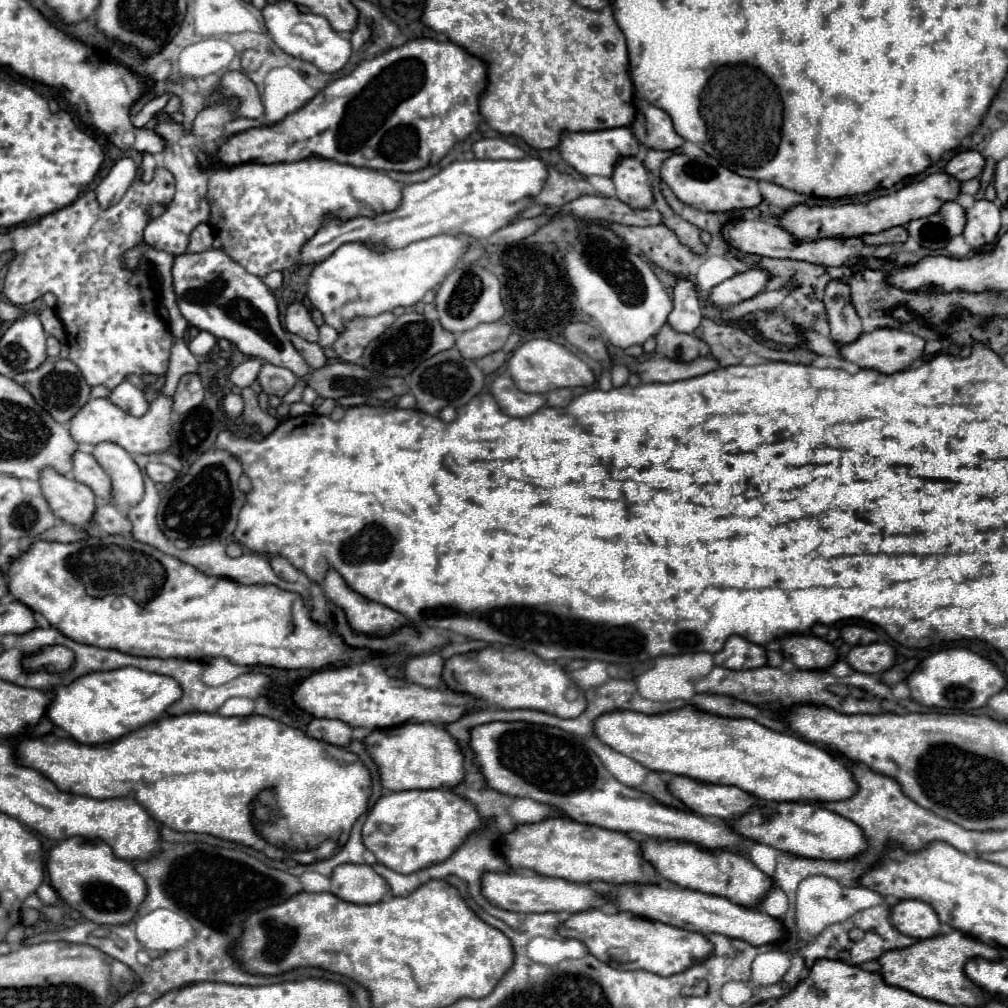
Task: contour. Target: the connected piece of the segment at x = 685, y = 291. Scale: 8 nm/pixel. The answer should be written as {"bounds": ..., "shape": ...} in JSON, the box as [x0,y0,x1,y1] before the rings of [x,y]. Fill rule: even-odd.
{"bounds":[668,280,702,334],"shape":[[[678,280],[674,286],[674,310],[668,316],[668,324],[680,334],[692,334],[702,322],[702,308],[694,284],[690,280]]]}

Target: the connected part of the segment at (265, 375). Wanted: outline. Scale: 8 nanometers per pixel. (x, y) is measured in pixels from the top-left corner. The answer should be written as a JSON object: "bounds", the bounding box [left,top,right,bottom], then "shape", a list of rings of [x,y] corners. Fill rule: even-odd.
{"bounds":[258,364,296,398],"shape":[[[264,364],[258,374],[258,382],[268,396],[282,398],[296,384],[296,376],[292,376],[292,372],[288,372],[286,368]]]}

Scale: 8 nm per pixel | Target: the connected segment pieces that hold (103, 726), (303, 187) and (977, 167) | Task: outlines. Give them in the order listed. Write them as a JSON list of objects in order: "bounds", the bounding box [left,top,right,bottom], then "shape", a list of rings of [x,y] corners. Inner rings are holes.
[{"bounds":[46,668,180,744],"shape":[[[118,668],[90,672],[68,686],[54,686],[54,698],[46,710],[48,720],[68,732],[80,744],[112,742],[148,722],[164,716],[166,708],[180,698],[180,686],[170,676],[152,674],[140,668]]]},{"bounds":[206,156,402,278],"shape":[[[310,156],[308,160],[290,164],[240,164],[234,168],[216,168],[212,170],[206,196],[210,202],[210,222],[216,238],[222,242],[222,250],[250,274],[264,278],[274,270],[284,270],[296,264],[304,240],[316,232],[326,214],[346,220],[352,216],[374,216],[376,212],[392,210],[400,204],[400,188],[402,184],[394,182],[380,170],[356,168]]]},{"bounds":[946,150,984,182],"shape":[[[976,150],[958,152],[946,166],[946,172],[954,176],[960,182],[966,182],[970,178],[978,178],[984,168],[984,156]]]}]

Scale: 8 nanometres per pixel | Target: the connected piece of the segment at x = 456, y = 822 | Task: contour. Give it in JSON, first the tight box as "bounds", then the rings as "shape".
{"bounds":[362,788,482,874],"shape":[[[446,788],[404,790],[382,794],[376,800],[366,816],[362,840],[380,864],[398,874],[412,874],[430,864],[444,862],[480,826],[482,822],[474,806]]]}

